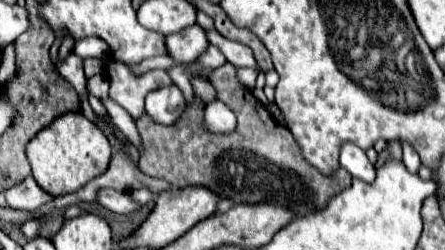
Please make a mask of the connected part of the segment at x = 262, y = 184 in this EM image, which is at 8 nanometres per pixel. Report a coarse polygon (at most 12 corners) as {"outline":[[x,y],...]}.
{"outline":[[226,63],[208,77],[238,117],[200,129],[200,99],[170,127],[142,115],[140,171],[294,219],[352,185],[304,161]]}

